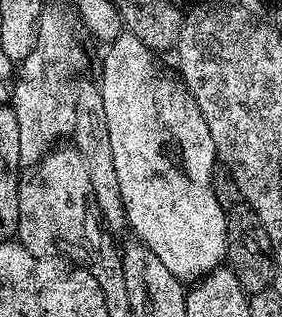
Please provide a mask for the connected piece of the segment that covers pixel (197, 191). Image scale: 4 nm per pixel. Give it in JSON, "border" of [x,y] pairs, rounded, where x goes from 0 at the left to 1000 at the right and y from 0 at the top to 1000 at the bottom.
{"border":[[[433,98],[401,129],[372,145],[376,170],[362,180],[362,256],[355,278],[369,312],[369,366],[383,372],[383,438],[397,448],[397,505],[411,511],[411,552],[426,574],[426,628],[440,628],[440,666],[447,669],[447,707],[468,726],[472,744],[553,792],[553,808],[624,868],[649,893],[684,893],[777,845],[801,823],[801,675],[805,662],[766,640],[766,615],[752,615],[752,539],[766,517],[766,486],[752,451],[752,413],[738,413],[738,388],[723,388],[723,363],[695,325],[695,312],[674,284],[628,240],[599,243],[589,218],[557,192],[550,158],[532,155],[482,110]]]}

